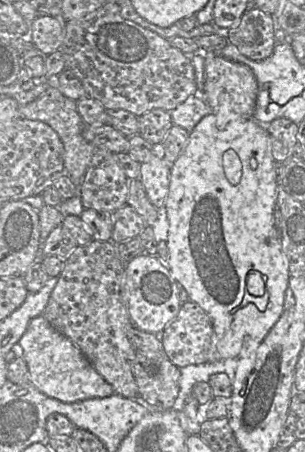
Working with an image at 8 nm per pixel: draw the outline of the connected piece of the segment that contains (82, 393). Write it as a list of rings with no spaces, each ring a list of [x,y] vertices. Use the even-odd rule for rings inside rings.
[[[34,317],[18,341],[23,351],[30,382],[45,395],[72,403],[90,398],[112,395],[112,386],[98,373],[80,349],[66,336],[56,330],[44,317]]]

